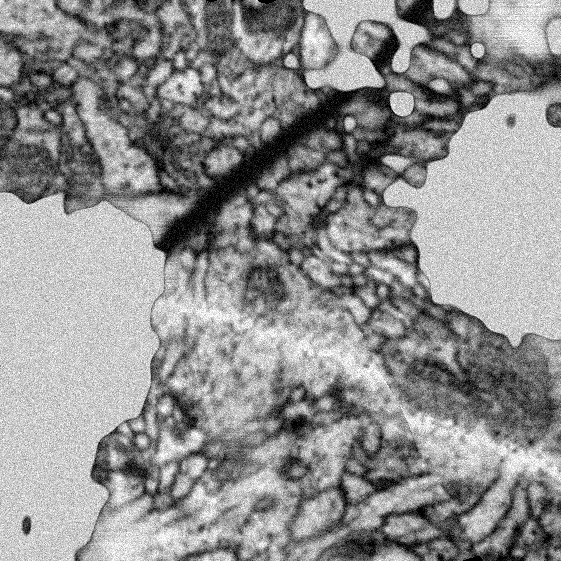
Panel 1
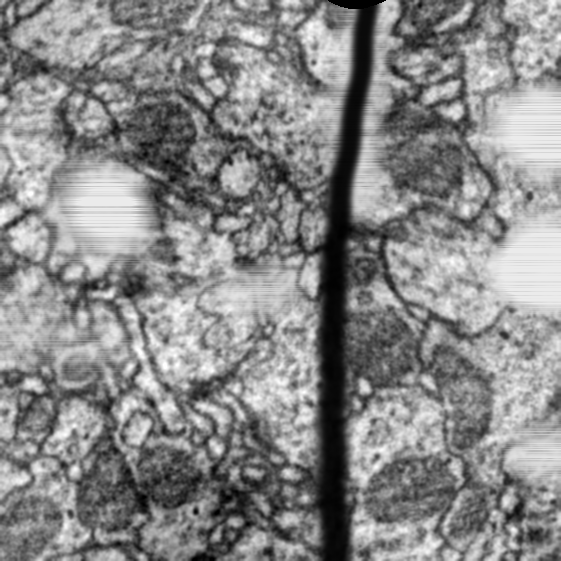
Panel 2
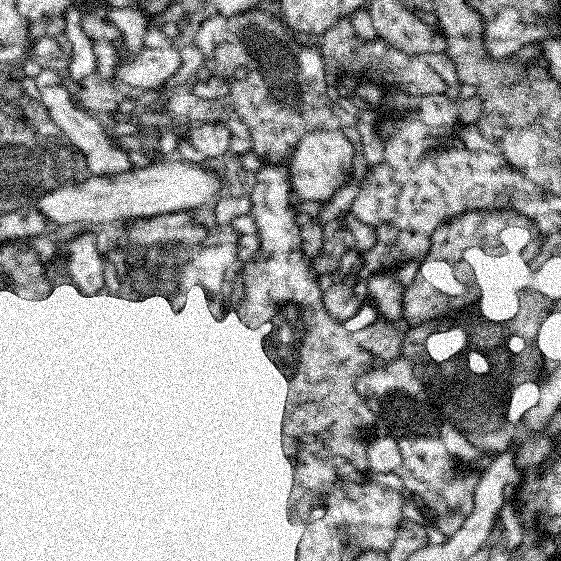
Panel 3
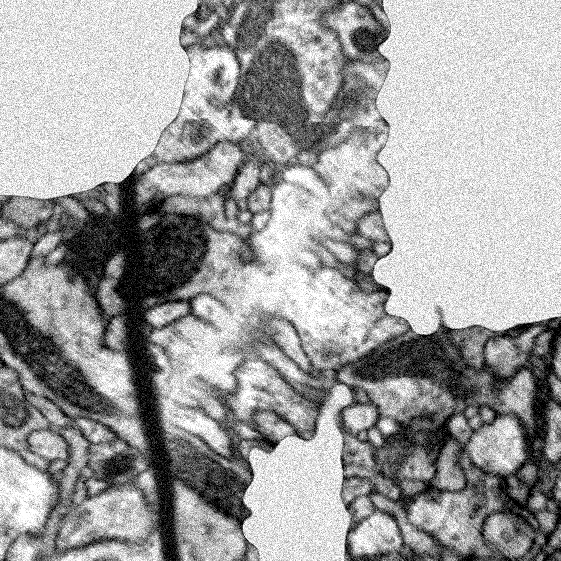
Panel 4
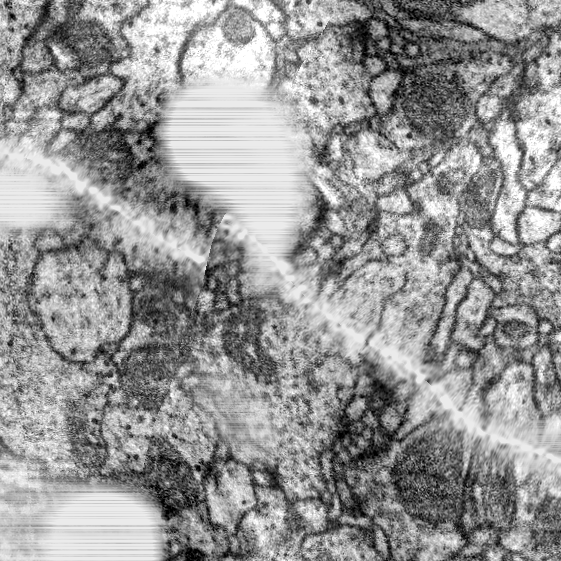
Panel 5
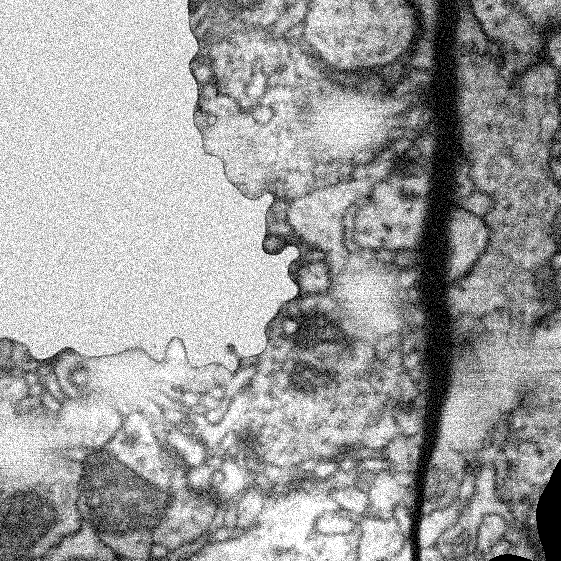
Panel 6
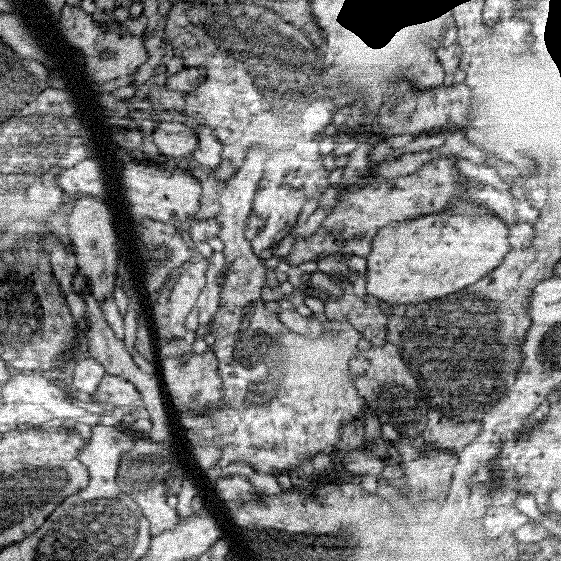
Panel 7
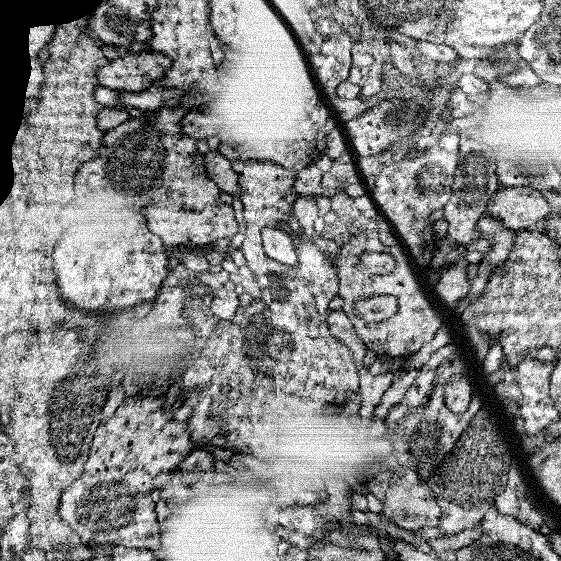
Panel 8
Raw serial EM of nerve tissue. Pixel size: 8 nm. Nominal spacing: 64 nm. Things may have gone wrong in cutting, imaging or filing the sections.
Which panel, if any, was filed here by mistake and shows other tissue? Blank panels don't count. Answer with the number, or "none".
4

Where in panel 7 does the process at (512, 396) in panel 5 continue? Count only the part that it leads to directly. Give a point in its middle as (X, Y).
(121, 394)

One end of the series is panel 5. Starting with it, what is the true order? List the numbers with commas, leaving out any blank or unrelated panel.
5, 2, 8, 6, 1, 3, 7

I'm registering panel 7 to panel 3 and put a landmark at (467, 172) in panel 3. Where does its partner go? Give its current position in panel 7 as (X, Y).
(434, 180)

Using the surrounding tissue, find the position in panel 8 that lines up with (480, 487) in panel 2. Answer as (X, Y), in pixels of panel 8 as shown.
(50, 524)

